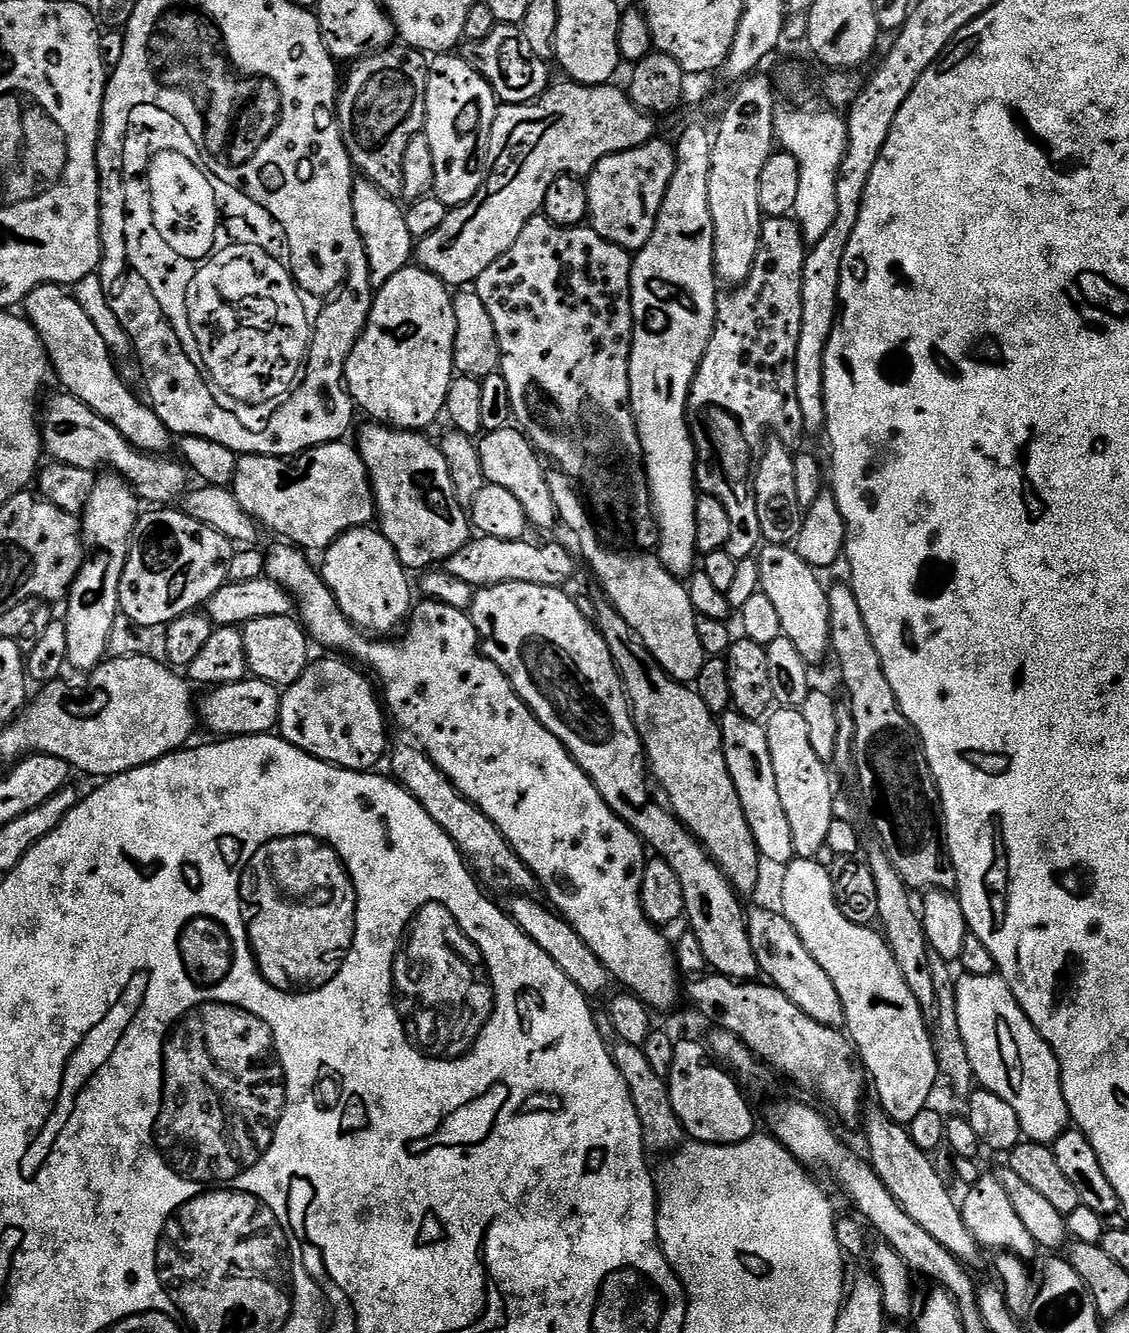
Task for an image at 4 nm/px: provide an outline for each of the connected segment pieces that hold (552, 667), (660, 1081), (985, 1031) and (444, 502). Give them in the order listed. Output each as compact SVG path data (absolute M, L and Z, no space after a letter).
M489 584L488 587L479 589L472 597L472 607L470 615L476 632L480 636L482 651L485 656L489 656L498 667L502 670L502 674L506 674L506 678L514 686L514 690L524 699L526 706L534 713L535 716L542 722L542 726L546 726L546 730L550 730L550 734L554 734L554 738L558 738L564 743L564 749L572 755L582 771L584 771L594 782L596 789L602 794L602 798L610 806L610 810L614 810L614 814L620 817L621 820L630 825L637 836L644 841L649 849L652 848L659 859L666 861L674 870L674 874L678 874L678 882L682 882L682 898L684 899L684 914L686 917L687 927L698 938L698 942L702 942L702 954L704 955L707 967L713 973L729 976L731 980L748 982L753 979L752 975L757 975L760 972L758 962L754 958L754 950L750 946L750 934L748 933L748 921L746 919L746 908L740 905L741 897L738 895L732 883L722 874L722 870L718 867L711 856L708 855L703 844L685 828L676 816L672 815L667 807L648 808L648 780L650 784L650 776L646 771L646 757L644 755L644 746L641 741L636 723L632 721L632 710L628 706L628 697L624 694L624 681L621 680L618 670L612 661L610 650L606 646L606 642L600 636L600 631L596 629L595 623L591 619L588 620L580 613L580 608L564 593L560 588L547 588L546 586L538 586L537 584Z
M617 1043L615 1047L611 1049L612 1060L618 1066L618 1070L630 1090L634 1110L638 1110L638 1122L642 1126L645 1149L649 1153L675 1153L685 1143L686 1133L678 1114L674 1114L674 1102L670 1102L667 1079L654 1074L650 1062L646 1062L646 1054L641 1045Z
M961 975L956 982L956 1009L958 1010L958 1030L962 1034L962 1042L966 1046L966 1054L970 1058L970 1066L972 1067L972 1075L978 1081L981 1089L988 1089L994 1094L1002 1098L1014 1110L1018 1116L1018 1122L1021 1124L1023 1135L1027 1137L1033 1144L1047 1144L1049 1146L1055 1144L1056 1139L1062 1135L1069 1127L1070 1117L1068 1107L1066 1106L1066 1098L1062 1094L1062 1082L1060 1081L1060 1063L1054 1054L1054 1050L1040 1037L1040 1031L1030 1022L1028 1015L1022 1010L1022 1006L1014 998L1014 994L1010 990L1010 986L1001 978L1001 976L987 976L986 978L978 978L977 976Z
M368 422L361 430L358 441L360 457L368 471L368 481L372 484L372 496L376 499L378 530L392 543L398 558L408 570L428 570L443 565L474 536L469 513L454 494L450 466L446 466L440 445L435 439L427 440L424 436L427 435L420 430L401 430L379 422Z

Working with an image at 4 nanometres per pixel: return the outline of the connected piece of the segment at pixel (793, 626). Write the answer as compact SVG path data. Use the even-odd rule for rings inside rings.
M769 544L758 552L760 565L760 591L770 598L782 622L782 634L794 642L794 650L802 654L809 666L829 659L832 639L828 633L830 626L830 606L825 585L820 585L817 569L809 566L796 553L795 547L783 544Z

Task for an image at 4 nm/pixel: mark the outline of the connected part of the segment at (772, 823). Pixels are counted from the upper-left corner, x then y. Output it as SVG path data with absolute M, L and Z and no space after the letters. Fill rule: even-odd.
M729 710L719 717L720 733L724 757L730 778L734 782L734 790L738 790L738 802L742 802L742 814L746 814L746 822L750 822L750 834L754 834L754 842L760 851L761 861L779 866L787 866L796 856L794 838L790 835L790 821L786 818L786 810L782 810L782 798L778 798L778 781L774 778L774 762L770 762L770 742L766 742L766 727L761 721L751 720L735 710Z

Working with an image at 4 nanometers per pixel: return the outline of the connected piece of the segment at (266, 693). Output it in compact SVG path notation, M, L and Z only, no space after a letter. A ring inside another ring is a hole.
M245 678L233 684L221 684L213 687L198 700L198 720L220 738L233 736L263 736L271 733L280 722L281 689L275 684Z

